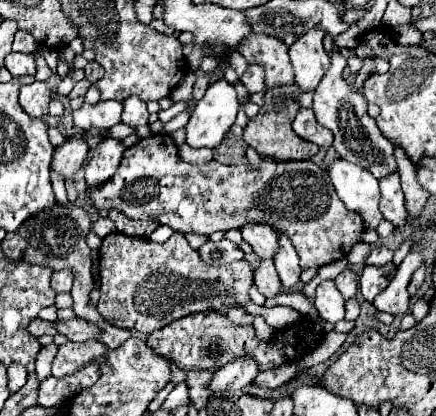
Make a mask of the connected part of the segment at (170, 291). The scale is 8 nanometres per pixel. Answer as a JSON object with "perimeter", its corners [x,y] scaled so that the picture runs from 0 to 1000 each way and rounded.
{"perimeter":[[[401,555],[401,589],[351,584],[342,575],[291,570],[282,560],[250,560],[227,594],[227,671],[232,719],[222,748],[259,772],[268,786],[310,791],[342,805],[356,791],[388,781],[456,748],[521,748],[530,738],[557,738],[571,757],[612,762],[622,743],[580,733],[571,695],[580,685],[580,647],[553,623],[502,647],[461,627],[456,608],[433,594],[420,560]]]}

